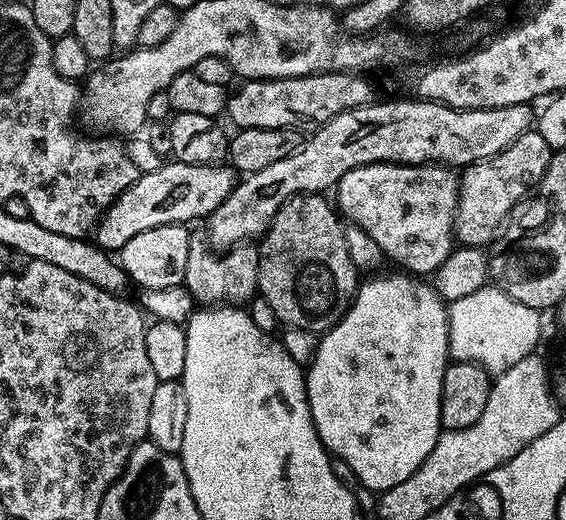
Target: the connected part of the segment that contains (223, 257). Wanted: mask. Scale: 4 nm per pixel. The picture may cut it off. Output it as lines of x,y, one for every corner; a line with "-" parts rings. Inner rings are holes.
190,235
189,242
184,286
198,305
241,306
258,295
259,251
252,243
239,244
228,252
218,252
204,235

